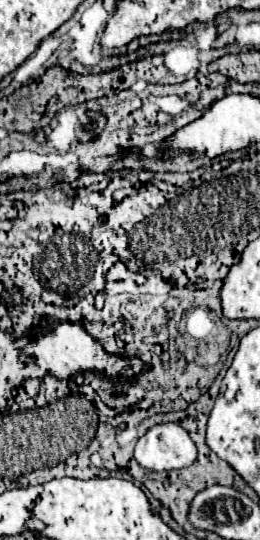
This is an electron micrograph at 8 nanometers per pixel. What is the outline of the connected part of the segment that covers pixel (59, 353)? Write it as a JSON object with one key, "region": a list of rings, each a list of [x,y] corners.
{"region":[[[58,324],[52,328],[52,332],[48,334],[38,334],[38,340],[26,340],[26,338],[20,338],[16,340],[18,348],[16,352],[18,354],[30,354],[34,356],[36,360],[44,362],[44,366],[48,368],[50,374],[58,376],[58,378],[66,378],[66,376],[72,376],[76,372],[82,372],[82,370],[96,370],[96,372],[104,372],[106,378],[110,380],[116,380],[118,374],[124,374],[128,378],[134,378],[136,374],[142,374],[146,364],[142,364],[142,360],[138,358],[116,358],[116,356],[110,356],[102,350],[102,346],[98,346],[86,332],[82,326],[74,326],[74,324]]]}

